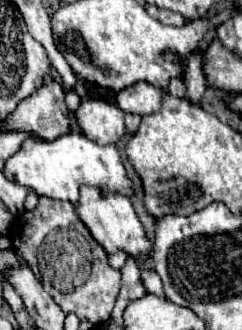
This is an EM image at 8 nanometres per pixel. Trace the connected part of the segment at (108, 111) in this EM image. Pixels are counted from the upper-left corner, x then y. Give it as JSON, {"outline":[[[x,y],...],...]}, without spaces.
{"outline":[[[83,100],[75,112],[81,132],[97,144],[115,144],[125,134],[123,112],[105,100]]]}

